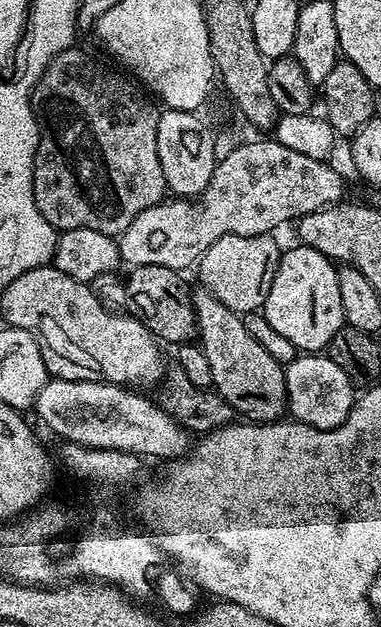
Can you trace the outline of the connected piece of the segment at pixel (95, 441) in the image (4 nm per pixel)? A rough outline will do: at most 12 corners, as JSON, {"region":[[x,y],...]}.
{"region":[[48,378],[34,414],[60,440],[174,461],[189,432],[117,383]]}

